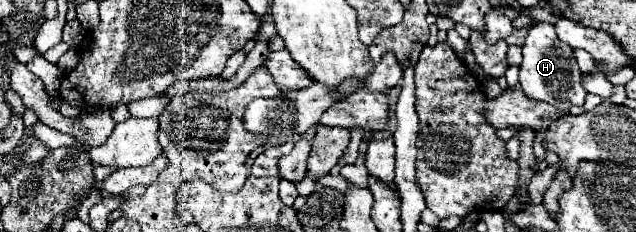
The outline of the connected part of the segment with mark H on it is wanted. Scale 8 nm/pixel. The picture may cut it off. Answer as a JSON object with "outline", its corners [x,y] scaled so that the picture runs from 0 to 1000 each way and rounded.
{"outline":[[[844,91],[832,116],[822,194],[822,272],[816,297],[816,358],[832,427],[860,435],[866,453],[888,453],[888,470],[895,470],[895,453],[917,453],[923,392],[914,366],[914,306],[907,254],[895,194],[879,177],[869,99]]]}

